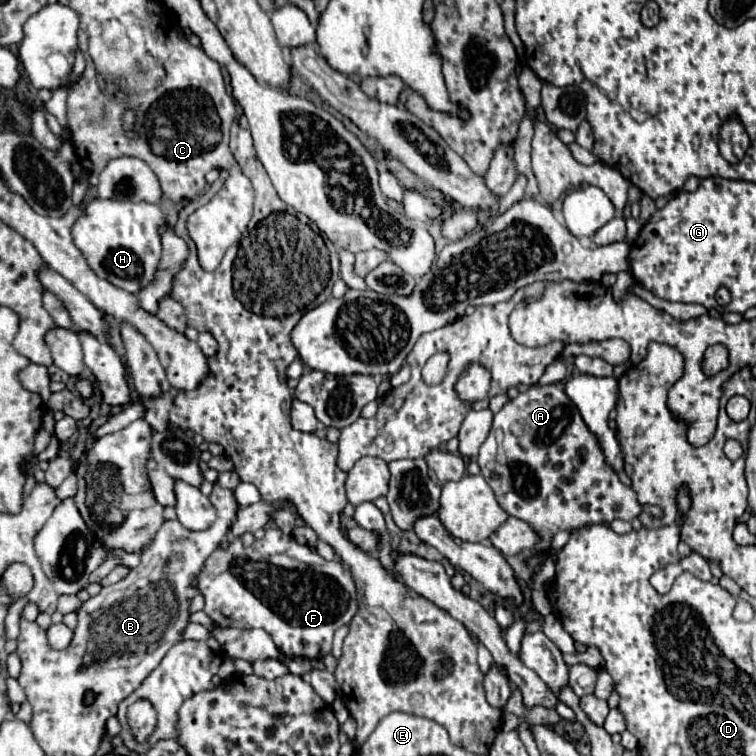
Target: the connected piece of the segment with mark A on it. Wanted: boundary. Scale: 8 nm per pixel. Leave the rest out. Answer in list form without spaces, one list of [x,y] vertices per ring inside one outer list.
[[[533,385],[529,393],[519,393],[517,399],[507,401],[493,417],[491,433],[479,449],[477,463],[503,511],[529,523],[529,527],[539,535],[533,551],[541,561],[549,555],[551,539],[557,531],[573,531],[593,523],[611,523],[613,519],[633,521],[643,513],[643,505],[637,501],[635,491],[625,487],[617,473],[607,467],[599,441],[583,423],[577,407],[557,385]]]

